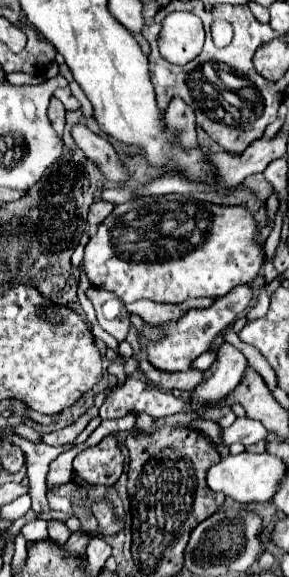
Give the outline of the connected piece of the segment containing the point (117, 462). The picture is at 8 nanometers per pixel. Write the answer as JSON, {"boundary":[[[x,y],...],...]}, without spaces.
{"boundary":[[[111,434],[109,438],[105,436],[97,446],[91,446],[75,456],[73,476],[95,484],[115,484],[123,474],[123,466],[123,452],[115,434]]]}

